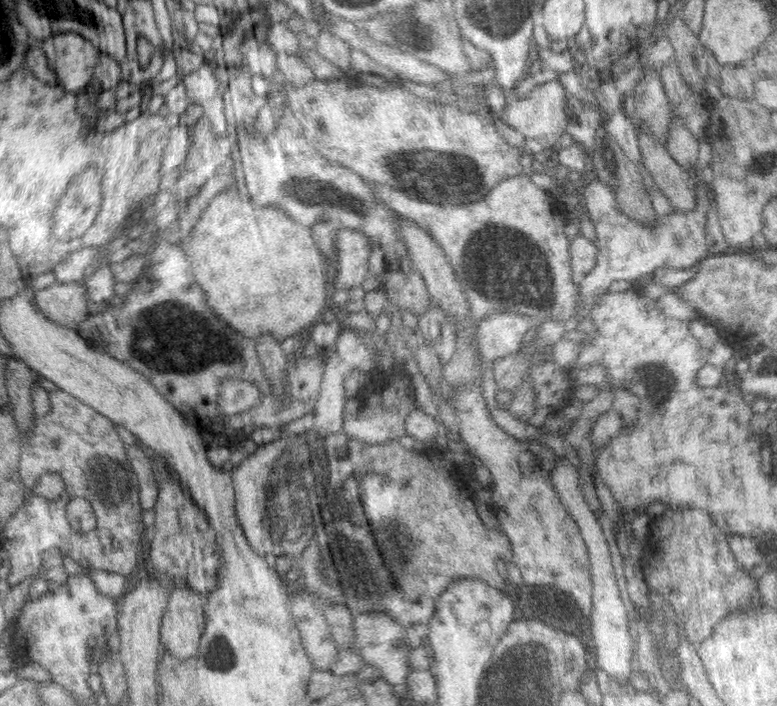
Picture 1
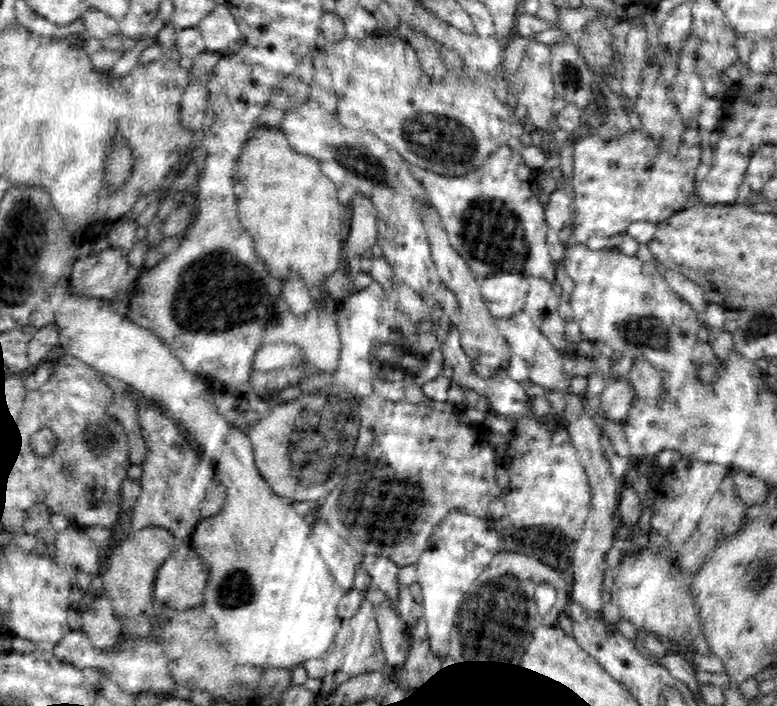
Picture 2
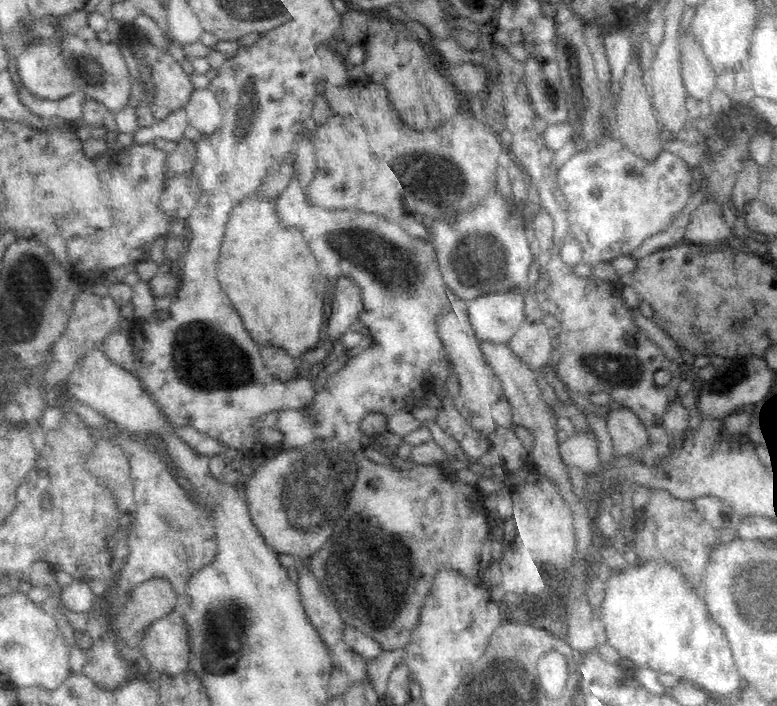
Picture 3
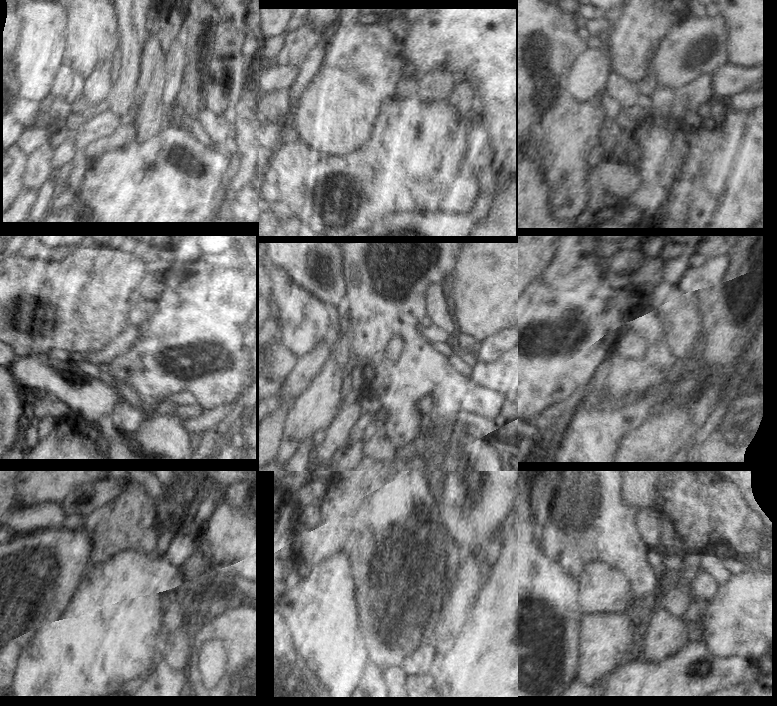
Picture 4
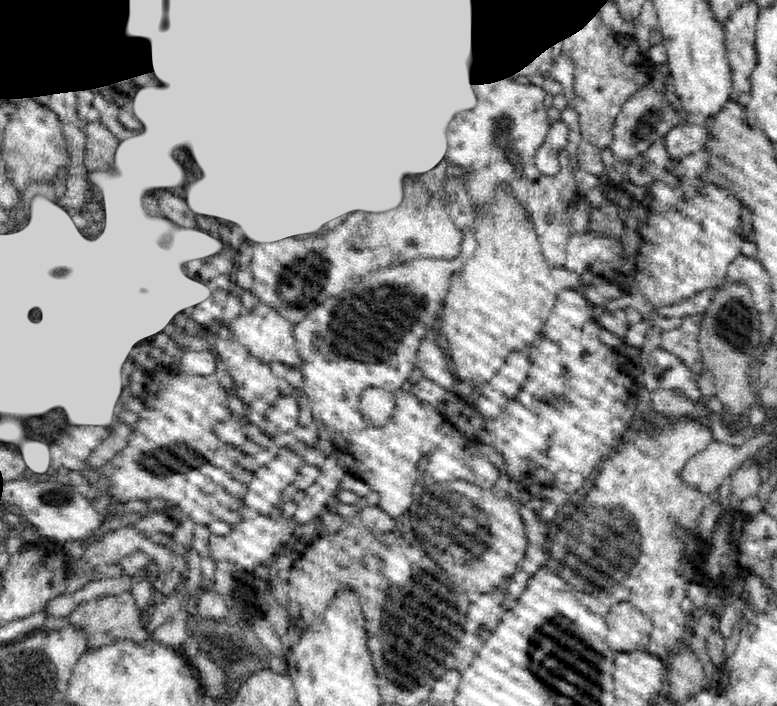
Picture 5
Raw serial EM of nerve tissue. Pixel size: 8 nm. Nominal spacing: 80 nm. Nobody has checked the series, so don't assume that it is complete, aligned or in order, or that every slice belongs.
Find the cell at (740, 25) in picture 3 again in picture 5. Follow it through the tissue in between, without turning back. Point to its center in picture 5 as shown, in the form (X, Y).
(33, 149)

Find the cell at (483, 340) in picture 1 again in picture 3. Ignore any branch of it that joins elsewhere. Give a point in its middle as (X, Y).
(496, 318)

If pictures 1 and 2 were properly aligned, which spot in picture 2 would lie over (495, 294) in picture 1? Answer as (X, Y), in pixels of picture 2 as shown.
(486, 261)

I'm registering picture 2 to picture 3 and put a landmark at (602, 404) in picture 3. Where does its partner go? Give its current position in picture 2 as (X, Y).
(626, 367)

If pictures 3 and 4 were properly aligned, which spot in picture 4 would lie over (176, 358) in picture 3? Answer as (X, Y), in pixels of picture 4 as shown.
(589, 334)

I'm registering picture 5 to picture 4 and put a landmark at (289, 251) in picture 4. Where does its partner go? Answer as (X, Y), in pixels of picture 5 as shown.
(245, 332)

